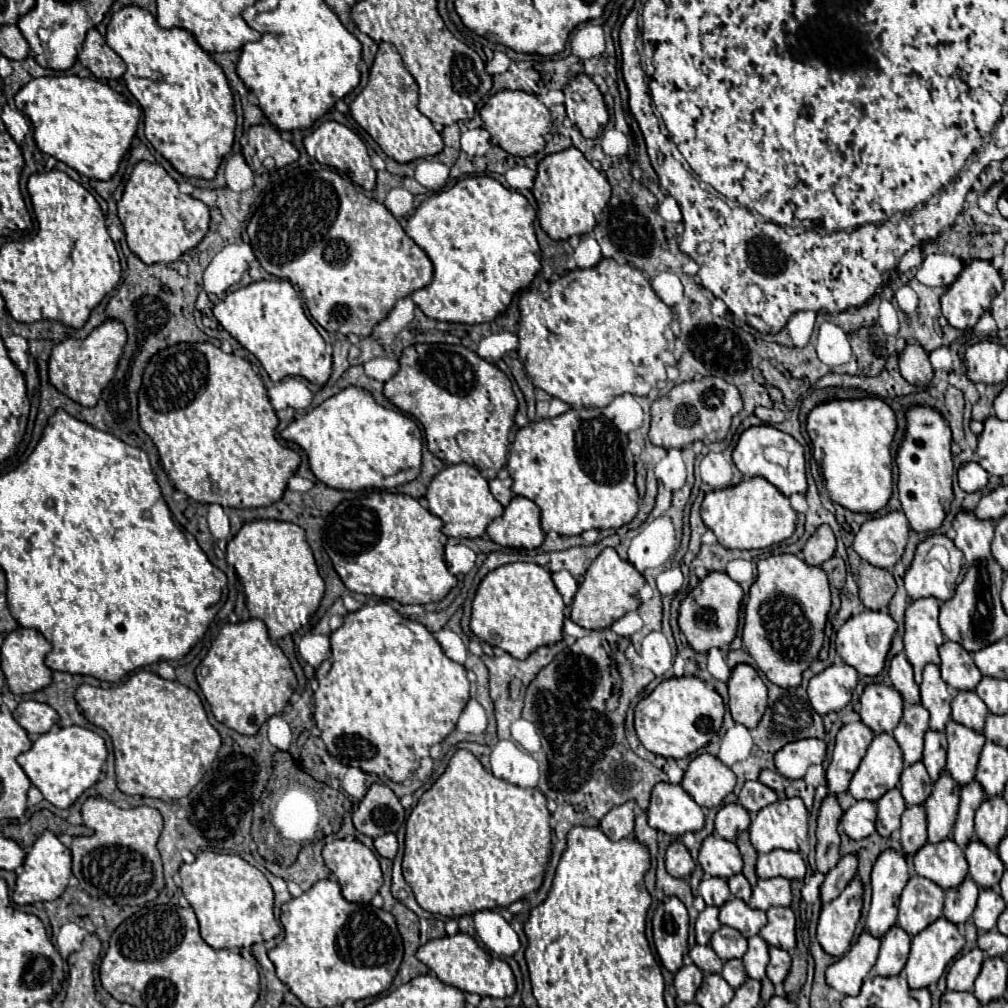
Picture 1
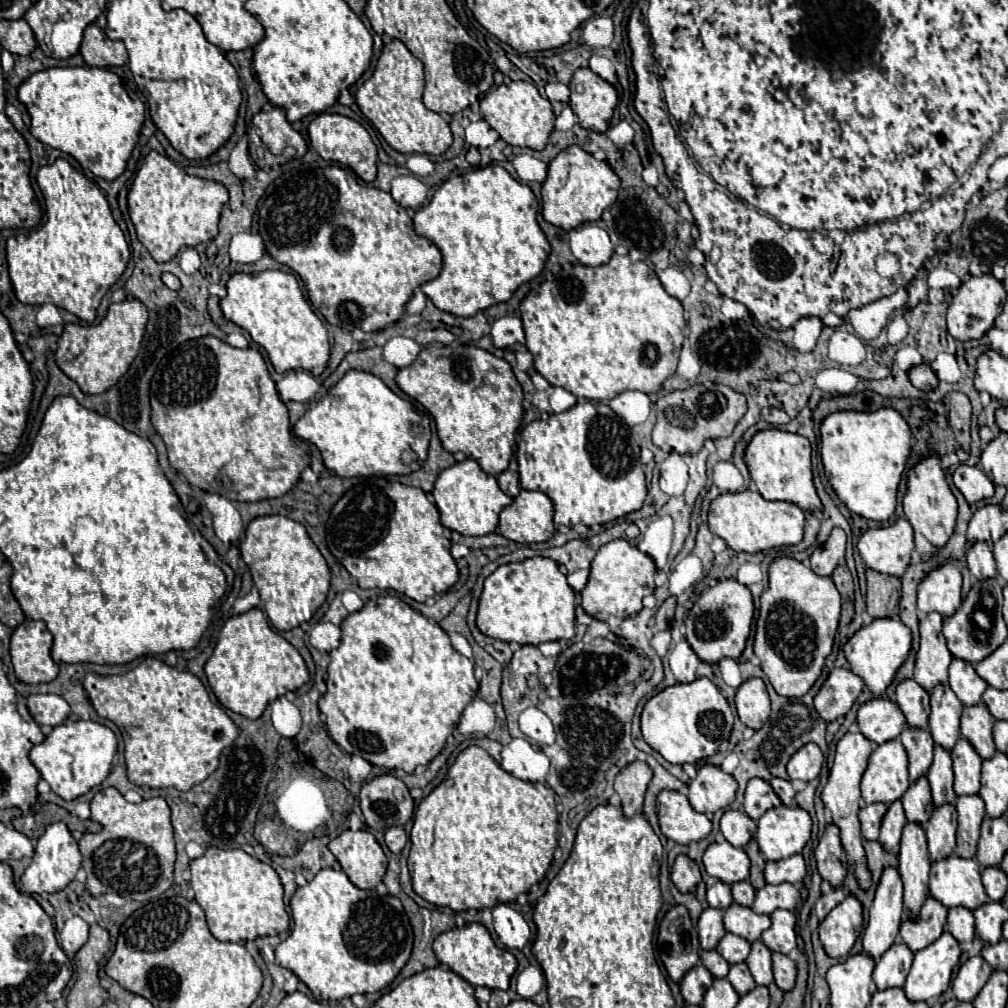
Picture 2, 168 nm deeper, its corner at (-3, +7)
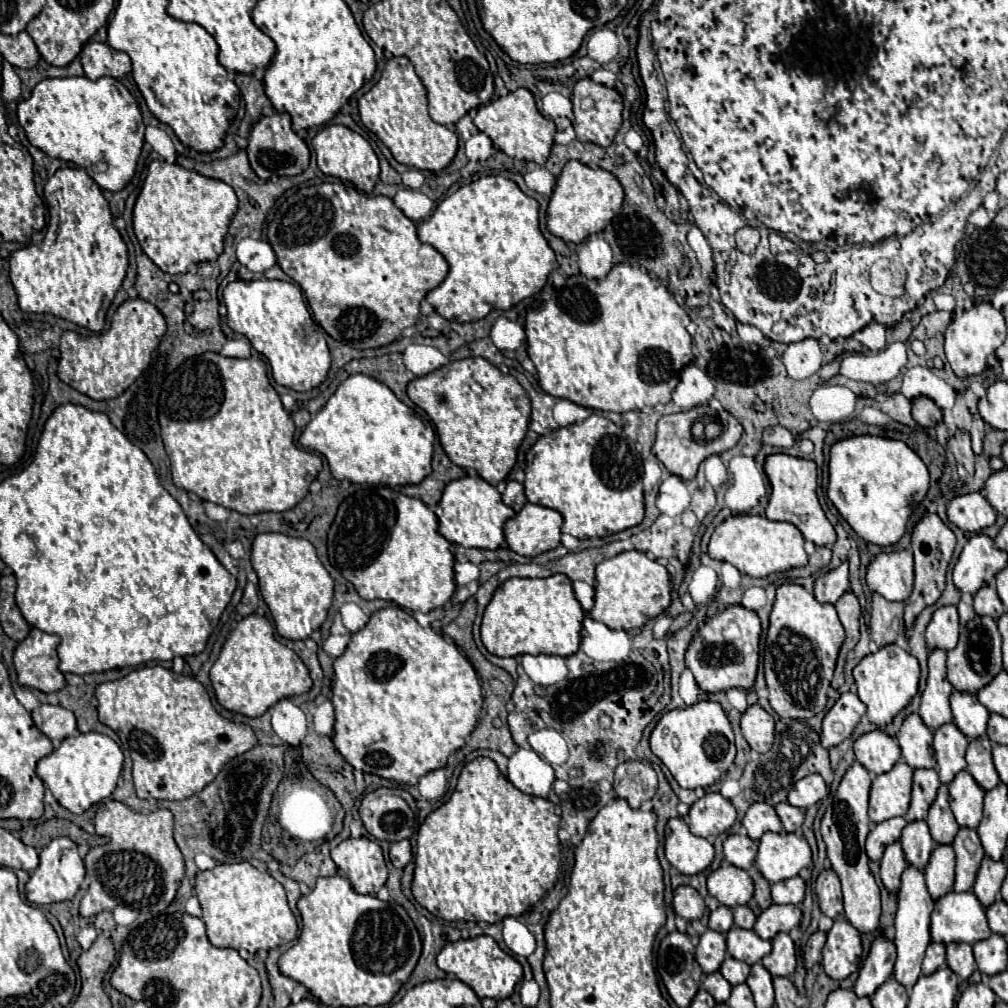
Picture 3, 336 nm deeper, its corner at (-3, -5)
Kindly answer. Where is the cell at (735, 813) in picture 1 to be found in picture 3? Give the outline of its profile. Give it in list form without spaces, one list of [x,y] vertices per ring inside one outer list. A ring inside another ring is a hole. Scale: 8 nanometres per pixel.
[[[730,834],[724,840],[724,858],[742,870],[750,870],[758,852],[758,842],[742,834]]]

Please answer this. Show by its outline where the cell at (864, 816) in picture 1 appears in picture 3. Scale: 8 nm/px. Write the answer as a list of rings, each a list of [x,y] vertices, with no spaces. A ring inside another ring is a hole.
[[[890,818],[890,820],[884,820],[880,824],[872,824],[870,828],[870,834],[866,838],[866,854],[870,860],[878,862],[884,848],[892,842],[892,840],[898,840],[900,838],[900,832],[904,828],[906,820],[904,818]]]

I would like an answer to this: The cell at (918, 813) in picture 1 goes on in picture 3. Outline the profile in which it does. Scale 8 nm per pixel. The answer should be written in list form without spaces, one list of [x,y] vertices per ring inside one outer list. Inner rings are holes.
[[[908,864],[904,874],[902,874],[902,886],[898,890],[898,912],[896,912],[896,936],[894,936],[894,944],[898,950],[898,958],[894,964],[894,976],[896,980],[900,980],[900,984],[904,984],[906,988],[910,988],[918,976],[920,976],[920,964],[924,960],[924,952],[930,944],[930,914],[934,908],[934,900],[926,888],[924,882],[924,872],[920,868],[916,868],[914,864]]]

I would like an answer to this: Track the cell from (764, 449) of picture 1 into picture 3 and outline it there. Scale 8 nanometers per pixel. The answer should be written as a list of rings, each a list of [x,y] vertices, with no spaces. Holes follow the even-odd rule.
[[[778,452],[778,454],[766,456],[764,472],[766,472],[770,486],[772,486],[770,500],[766,506],[766,518],[792,522],[804,534],[806,540],[810,540],[814,544],[830,546],[836,540],[836,532],[834,532],[832,524],[828,522],[828,518],[824,516],[820,502],[818,502],[818,496],[816,496],[816,488],[818,488],[816,464],[812,460],[806,460],[806,458]]]

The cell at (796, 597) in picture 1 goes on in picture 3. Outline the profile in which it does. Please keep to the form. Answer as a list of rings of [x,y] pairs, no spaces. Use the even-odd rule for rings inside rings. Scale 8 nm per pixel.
[[[782,584],[776,588],[764,648],[764,678],[770,690],[770,706],[778,716],[806,720],[824,710],[842,642],[844,628],[834,604],[818,602],[814,594],[800,584]]]

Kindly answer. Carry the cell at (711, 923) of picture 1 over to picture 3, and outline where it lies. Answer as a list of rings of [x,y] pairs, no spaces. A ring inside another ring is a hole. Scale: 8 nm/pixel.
[[[708,928],[700,936],[700,942],[696,946],[696,962],[700,964],[704,974],[708,974],[708,972],[716,972],[724,958],[726,958],[726,938],[724,938],[724,934]]]

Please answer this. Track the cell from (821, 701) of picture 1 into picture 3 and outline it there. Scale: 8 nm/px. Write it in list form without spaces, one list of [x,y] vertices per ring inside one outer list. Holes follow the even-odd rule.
[[[854,692],[840,694],[836,704],[826,712],[822,720],[820,740],[824,748],[838,746],[844,738],[850,738],[854,726],[860,722],[864,712],[866,712],[864,702]]]

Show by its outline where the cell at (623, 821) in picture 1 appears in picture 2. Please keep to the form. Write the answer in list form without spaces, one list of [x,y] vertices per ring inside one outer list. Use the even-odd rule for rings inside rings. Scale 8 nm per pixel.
[[[630,762],[614,780],[614,790],[622,800],[624,816],[634,816],[642,810],[646,788],[652,780],[652,768],[646,762]]]

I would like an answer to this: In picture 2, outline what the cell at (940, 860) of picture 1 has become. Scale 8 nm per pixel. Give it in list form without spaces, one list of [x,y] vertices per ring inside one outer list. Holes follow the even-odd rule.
[[[950,856],[934,862],[930,872],[930,896],[944,908],[962,906],[974,912],[980,904],[986,904],[988,896],[980,880],[980,866],[976,860],[964,860]]]

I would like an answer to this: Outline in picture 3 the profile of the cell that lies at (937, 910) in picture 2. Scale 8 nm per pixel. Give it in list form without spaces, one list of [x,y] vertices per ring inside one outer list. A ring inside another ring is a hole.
[[[930,942],[928,948],[926,948],[926,956],[924,956],[924,962],[922,962],[922,974],[932,974],[936,968],[944,966],[946,962],[946,946],[940,944],[940,942]]]

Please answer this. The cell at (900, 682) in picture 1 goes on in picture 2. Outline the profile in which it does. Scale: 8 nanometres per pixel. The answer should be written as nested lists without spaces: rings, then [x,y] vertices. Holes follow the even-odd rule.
[[[904,680],[904,682],[898,684],[896,704],[902,710],[902,714],[906,718],[906,724],[910,728],[928,730],[930,696],[914,680]]]

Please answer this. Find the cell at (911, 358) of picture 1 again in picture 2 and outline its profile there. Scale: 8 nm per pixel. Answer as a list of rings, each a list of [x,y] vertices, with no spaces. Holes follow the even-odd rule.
[[[918,364],[918,366],[914,366],[914,368],[908,372],[908,376],[910,376],[910,382],[912,382],[918,390],[922,390],[922,392],[930,392],[930,390],[936,390],[936,388],[938,388],[938,378],[936,378],[936,374],[932,372],[932,368],[930,368],[928,364]]]

